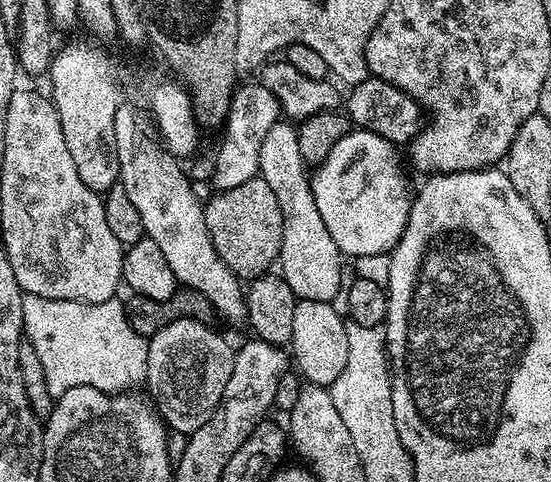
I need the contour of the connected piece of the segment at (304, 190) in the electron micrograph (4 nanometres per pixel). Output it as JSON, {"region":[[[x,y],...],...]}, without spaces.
{"region":[[[280,121],[268,129],[268,137],[264,137],[260,144],[258,175],[268,181],[272,193],[276,193],[276,201],[280,201],[280,213],[284,217],[284,233],[276,264],[282,279],[297,300],[333,304],[337,295],[339,298],[344,291],[344,256],[336,241],[332,241],[332,233],[328,233],[328,225],[324,225],[320,209],[316,209],[316,197],[310,188],[311,172],[304,157],[300,157],[300,137],[293,122]]]}

